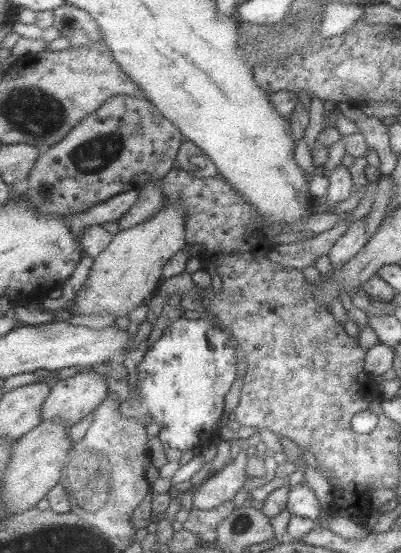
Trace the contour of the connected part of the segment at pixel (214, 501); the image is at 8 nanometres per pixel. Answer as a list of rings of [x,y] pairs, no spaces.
[[[240,451],[233,460],[227,460],[221,470],[196,487],[192,494],[191,508],[197,510],[211,510],[234,499],[237,491],[247,481],[245,475],[247,451]]]

